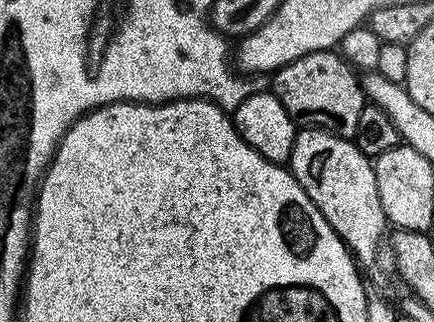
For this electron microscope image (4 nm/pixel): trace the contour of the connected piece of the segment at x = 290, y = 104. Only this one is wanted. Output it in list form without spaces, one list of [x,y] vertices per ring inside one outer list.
[[[337,51],[304,54],[304,58],[296,58],[296,62],[279,68],[273,73],[272,80],[274,96],[280,98],[280,106],[288,110],[295,125],[319,128],[341,137],[354,137],[356,125],[360,122],[360,110],[364,110],[368,101],[355,69]]]

